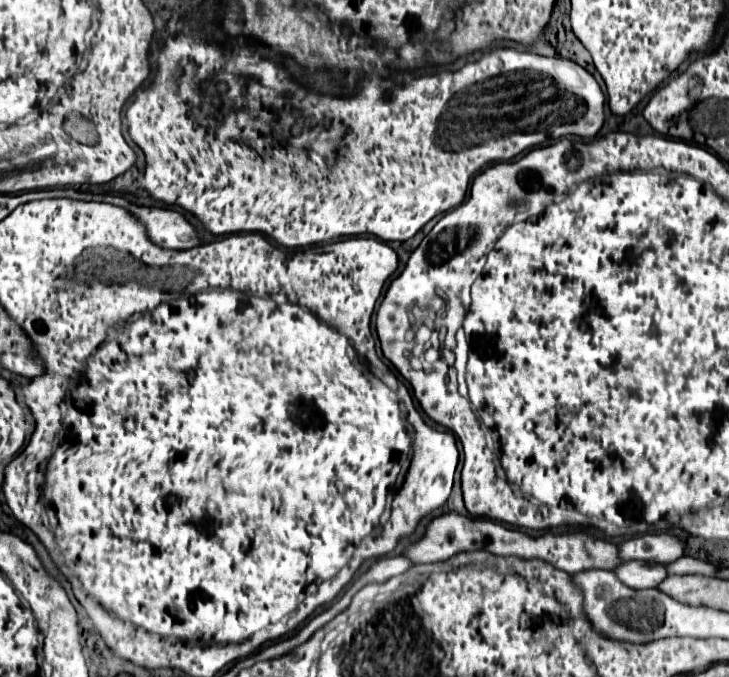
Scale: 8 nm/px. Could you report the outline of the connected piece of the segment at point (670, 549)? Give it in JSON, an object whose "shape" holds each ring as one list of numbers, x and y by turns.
{"shape":[[644,534,632,538,620,546,620,556,624,560,648,560,658,564,674,562,684,556,686,544,674,534]]}

